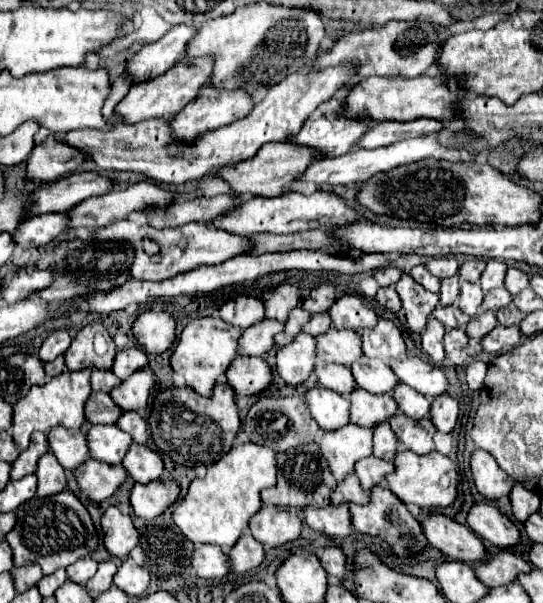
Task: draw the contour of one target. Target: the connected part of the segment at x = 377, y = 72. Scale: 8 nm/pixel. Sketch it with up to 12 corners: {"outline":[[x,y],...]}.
{"outline":[[430,22],[348,32],[316,60],[360,76],[420,76],[440,56]]}

